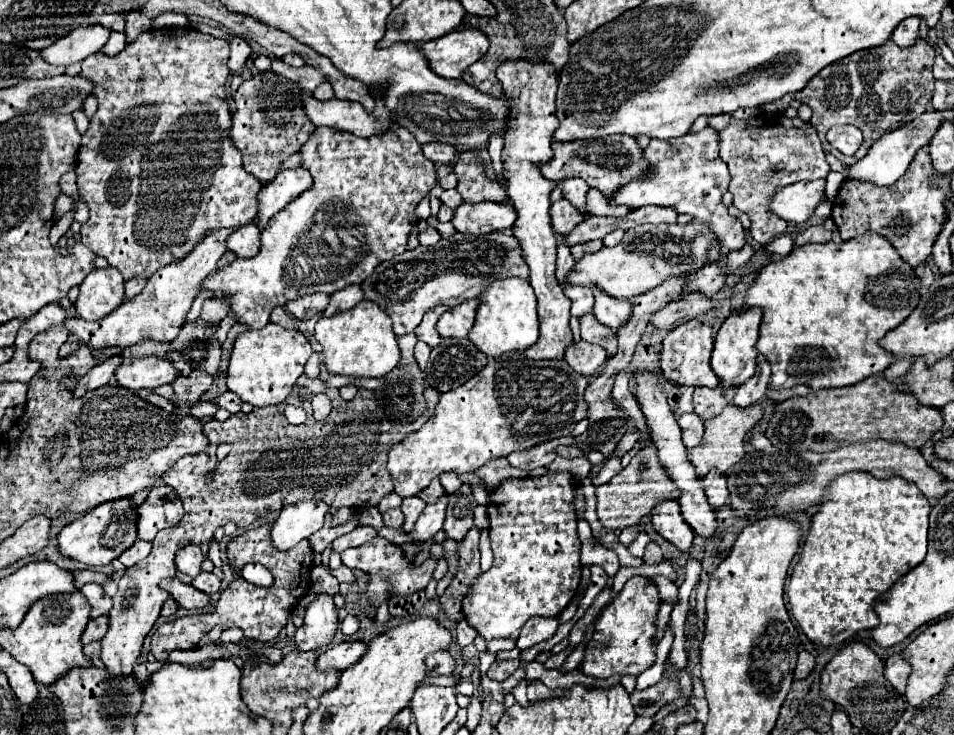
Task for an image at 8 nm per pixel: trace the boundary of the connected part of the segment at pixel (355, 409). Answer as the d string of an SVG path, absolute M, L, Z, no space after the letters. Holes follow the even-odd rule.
M302 375L286 403L262 409L254 407L252 413L236 413L224 423L210 419L204 425L206 437L210 439L208 449L202 455L188 455L186 459L180 459L162 477L166 485L178 491L186 515L178 525L160 531L152 541L150 555L138 565L126 569L124 577L118 581L118 593L112 597L114 607L110 611L108 633L102 639L100 651L100 659L110 677L126 677L132 673L140 657L144 637L160 617L162 603L170 597L158 587L158 583L176 575L174 555L178 549L192 543L210 543L214 539L214 531L228 521L248 529L286 505L312 499L316 491L324 491L324 499L332 507L356 509L376 507L382 497L394 491L390 473L386 471L388 451L392 445L418 431L432 417L438 393L432 387L426 387L426 413L406 427L394 427L392 423L378 419L378 403L374 403L372 391L358 389L354 401L344 401L338 395L338 389L324 387L322 383L324 381L320 379L308 381ZM298 387L306 387L314 393L326 393L332 399L332 413L324 421L314 421L312 405L308 399L298 397ZM288 403L300 405L308 413L306 423L290 425L286 421L284 407ZM220 443L230 443L232 447L230 455L222 461L216 459L216 447ZM208 475L212 475L212 481L208 481Z

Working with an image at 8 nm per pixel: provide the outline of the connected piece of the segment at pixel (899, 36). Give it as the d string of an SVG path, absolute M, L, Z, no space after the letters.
M906 19L906 23L900 23L894 31L892 41L898 47L912 47L920 39L920 19Z

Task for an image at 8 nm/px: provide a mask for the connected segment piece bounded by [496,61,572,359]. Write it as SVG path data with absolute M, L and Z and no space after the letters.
M506 61L498 67L496 71L498 81L502 83L504 95L512 101L510 105L510 115L508 115L508 123L506 123L506 131L504 131L504 149L502 149L502 179L508 181L508 197L510 203L516 209L518 219L514 221L514 237L518 239L520 247L522 247L522 257L530 267L530 285L538 297L538 317L540 317L540 337L538 341L526 349L526 357L528 359L562 359L564 357L564 349L572 343L572 331L568 327L568 319L570 319L570 299L564 295L562 287L556 281L556 247L558 247L558 239L550 227L550 193L556 187L554 181L548 181L542 177L540 167L544 163L548 163L554 157L552 151L552 135L558 127L558 117L554 113L556 105L556 89L558 89L558 77L554 75L554 67L550 67L548 63L526 63L526 61Z

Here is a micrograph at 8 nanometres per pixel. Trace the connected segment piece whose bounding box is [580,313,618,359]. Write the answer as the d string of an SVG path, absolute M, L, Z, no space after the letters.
M592 313L580 317L580 333L582 333L584 341L604 347L608 351L608 359L616 355L616 345L618 345L616 331L598 323L598 319Z

